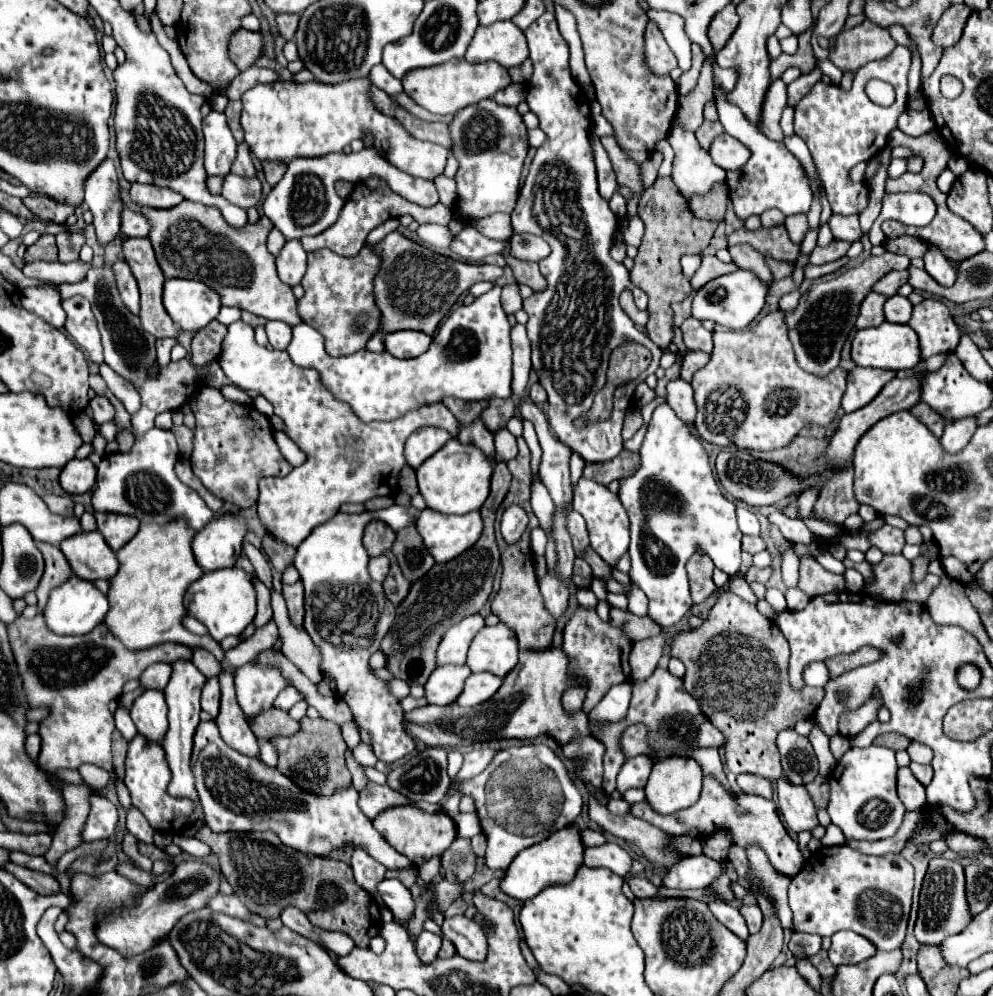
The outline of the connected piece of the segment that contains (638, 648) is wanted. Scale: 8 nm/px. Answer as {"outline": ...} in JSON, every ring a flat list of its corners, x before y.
{"outline":[[662,636,634,644,634,648,630,652,632,682,640,682,640,680,646,680,648,676,652,676,652,672,658,666,658,660,662,656,664,644,666,644,666,640]]}

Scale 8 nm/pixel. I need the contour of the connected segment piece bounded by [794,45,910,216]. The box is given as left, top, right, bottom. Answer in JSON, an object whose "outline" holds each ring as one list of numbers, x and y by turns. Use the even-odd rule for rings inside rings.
{"outline":[[897,45,887,58,869,62,868,66,860,68,858,74,854,76,854,84,850,92,844,92,840,86,834,84,818,82,796,104,794,130,808,144,814,156,814,162,818,166,834,214,842,214,842,216,860,214,866,208,868,186,866,184,850,186,848,170,862,160,870,160,886,146,888,134,896,128,896,120,906,110,908,104,908,72,910,72,910,50,906,46],[872,78,884,80,894,86,896,102,890,108,880,108,866,96,866,84]]}

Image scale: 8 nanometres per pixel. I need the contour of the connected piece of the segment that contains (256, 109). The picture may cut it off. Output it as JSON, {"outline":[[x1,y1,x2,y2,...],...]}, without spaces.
{"outline":[[356,78,356,80,346,80,340,84,320,84,320,82,272,82,272,84,256,84,242,96,242,128,244,128,244,140,250,146,252,154,260,162,292,162,294,158,320,158,326,154,342,152,352,140,364,140,366,132,372,134,374,140,374,150,386,158,390,164,400,168,406,174,420,176,426,180,432,180,434,176,444,172,446,158,448,158,448,148,426,142,426,140,416,140,412,134,406,132,406,128,394,118,386,116,376,108,370,96,372,80,370,78]]}

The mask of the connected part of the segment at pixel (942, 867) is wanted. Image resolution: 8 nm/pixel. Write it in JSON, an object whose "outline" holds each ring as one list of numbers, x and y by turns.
{"outline":[[934,856,930,860,928,872,922,882,920,910,918,910,916,930,914,930,916,940,920,944,940,944,950,934,960,934,970,920,972,920,972,914,970,914,968,900,966,900,966,876,964,876,962,864,946,860,942,856]]}

